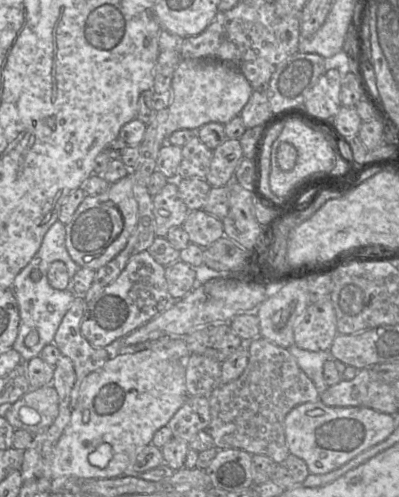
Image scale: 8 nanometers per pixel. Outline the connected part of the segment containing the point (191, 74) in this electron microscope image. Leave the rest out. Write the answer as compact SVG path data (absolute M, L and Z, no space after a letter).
M182 58L172 78L166 136L179 129L198 130L210 122L226 124L238 116L253 88L246 77L230 64L214 58Z

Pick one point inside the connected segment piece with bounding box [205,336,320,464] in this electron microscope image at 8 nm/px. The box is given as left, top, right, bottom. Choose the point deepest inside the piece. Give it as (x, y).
(248, 413)

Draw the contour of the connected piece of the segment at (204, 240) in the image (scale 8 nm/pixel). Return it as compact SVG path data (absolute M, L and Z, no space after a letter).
M203 209L189 211L183 228L189 236L190 243L204 249L224 236L222 219Z

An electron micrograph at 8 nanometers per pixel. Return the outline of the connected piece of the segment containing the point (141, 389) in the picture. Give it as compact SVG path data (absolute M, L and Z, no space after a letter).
M147 349L132 354L113 354L102 368L90 373L82 381L70 422L53 451L52 480L110 479L128 473L136 454L152 444L156 431L167 426L189 397L185 376L185 360L169 355L166 350Z

